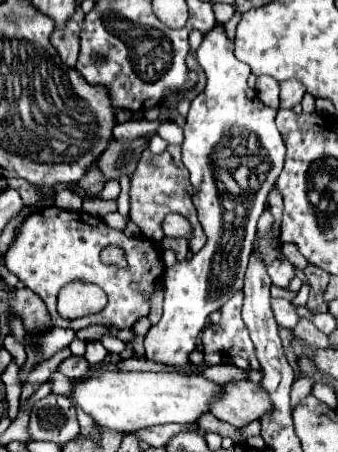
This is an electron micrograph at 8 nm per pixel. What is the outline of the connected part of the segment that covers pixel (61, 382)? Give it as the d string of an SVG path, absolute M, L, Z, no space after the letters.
M56 372L56 374L52 376L52 392L66 396L66 394L68 394L68 386L72 384L72 380L74 380L74 378L66 378L64 374Z

